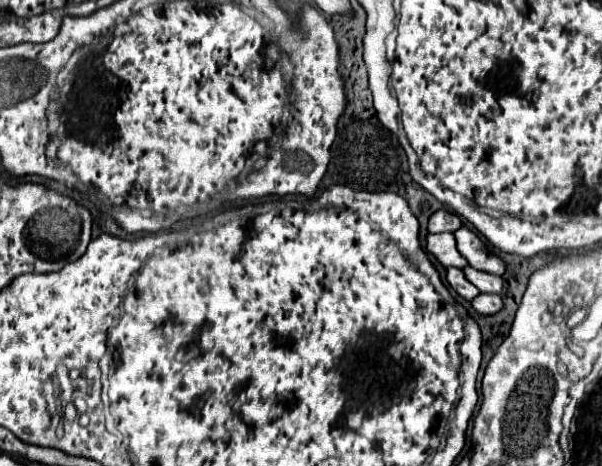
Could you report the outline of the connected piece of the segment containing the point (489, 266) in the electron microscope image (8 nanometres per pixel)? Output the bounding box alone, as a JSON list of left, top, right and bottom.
[454,228,506,276]

